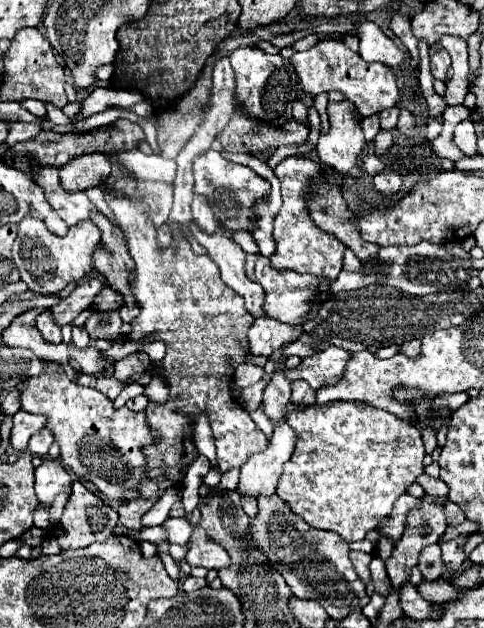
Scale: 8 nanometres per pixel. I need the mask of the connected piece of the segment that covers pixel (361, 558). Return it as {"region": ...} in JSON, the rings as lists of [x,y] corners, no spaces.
{"region":[[[351,551],[349,557],[351,557],[353,567],[355,567],[357,575],[361,577],[361,581],[363,581],[365,585],[369,585],[369,583],[371,583],[371,577],[369,577],[369,561],[371,561],[371,555],[367,555],[367,553],[363,553],[363,551]]]}

